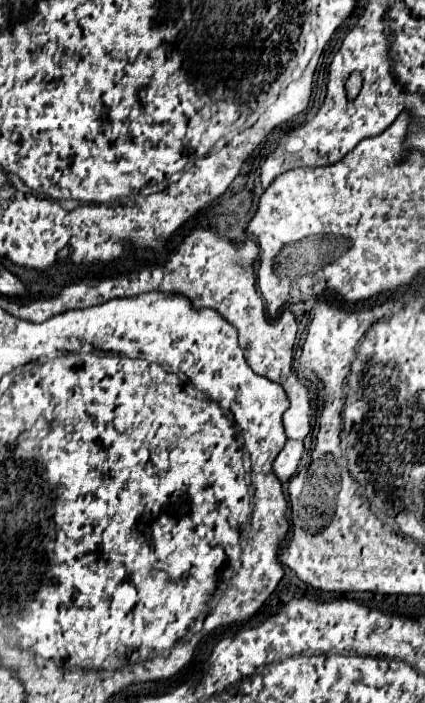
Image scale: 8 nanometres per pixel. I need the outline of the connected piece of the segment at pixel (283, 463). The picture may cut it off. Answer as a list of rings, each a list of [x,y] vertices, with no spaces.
[[[292,439],[286,441],[280,455],[274,459],[274,473],[280,477],[280,481],[288,481],[296,473],[302,453],[304,453],[302,441],[292,441]]]

